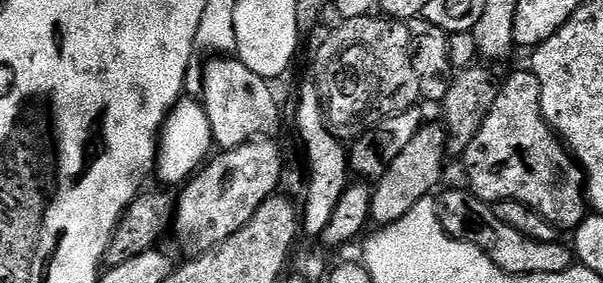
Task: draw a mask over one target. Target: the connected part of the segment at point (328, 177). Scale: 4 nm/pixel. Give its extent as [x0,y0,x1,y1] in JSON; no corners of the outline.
[296,89,350,237]

